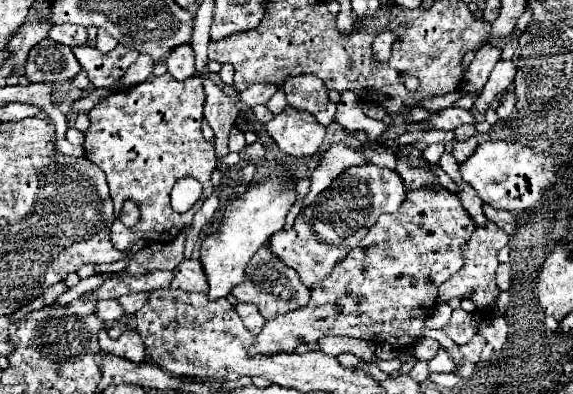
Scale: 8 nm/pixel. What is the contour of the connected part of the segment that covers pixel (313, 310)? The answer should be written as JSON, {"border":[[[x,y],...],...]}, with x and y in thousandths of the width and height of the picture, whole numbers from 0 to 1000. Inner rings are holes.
{"border":[[[740,472],[733,482],[712,482],[702,528],[691,543],[667,543],[639,594],[635,624],[614,629],[614,640],[579,680],[572,706],[565,706],[558,721],[541,731],[545,751],[531,782],[482,802],[464,817],[454,853],[447,853],[447,873],[440,893],[510,898],[524,873],[551,868],[565,853],[628,858],[660,873],[684,873],[688,888],[709,888],[723,878],[733,858],[749,855],[764,863],[778,883],[778,893],[789,893],[789,904],[796,904],[796,944],[792,944],[796,954],[803,959],[820,954],[827,944],[827,919],[820,919],[803,893],[796,893],[799,878],[771,843],[771,835],[743,832],[743,802],[764,766],[761,761],[764,726],[810,675],[806,624],[817,619],[827,584],[831,584],[831,563],[810,533],[796,492],[785,492],[778,482],[761,482],[754,472]]]}

